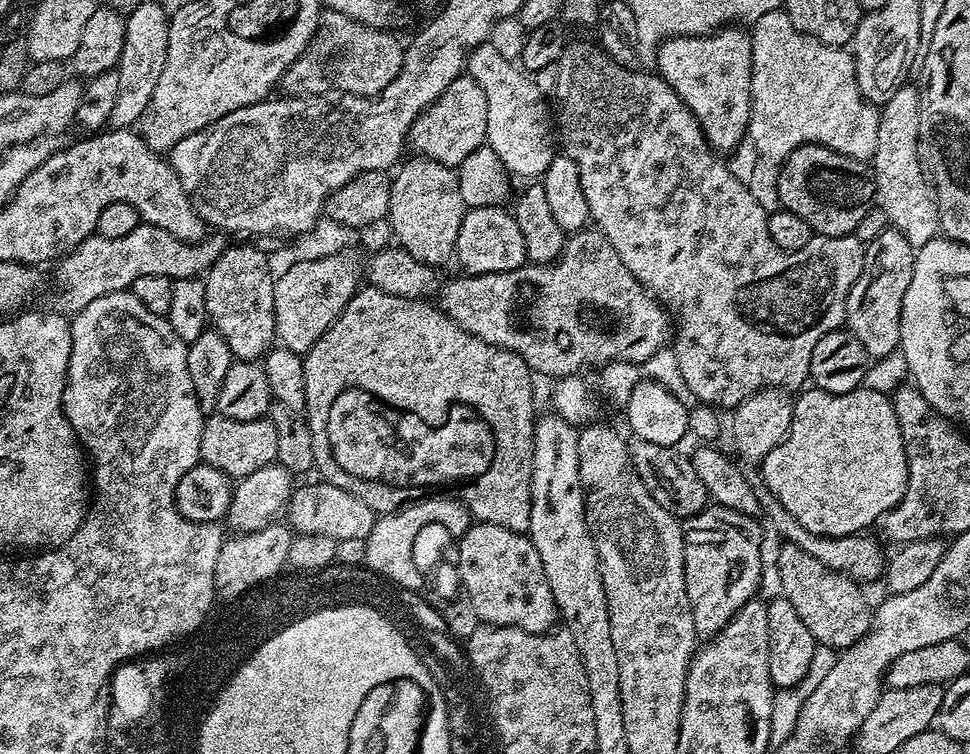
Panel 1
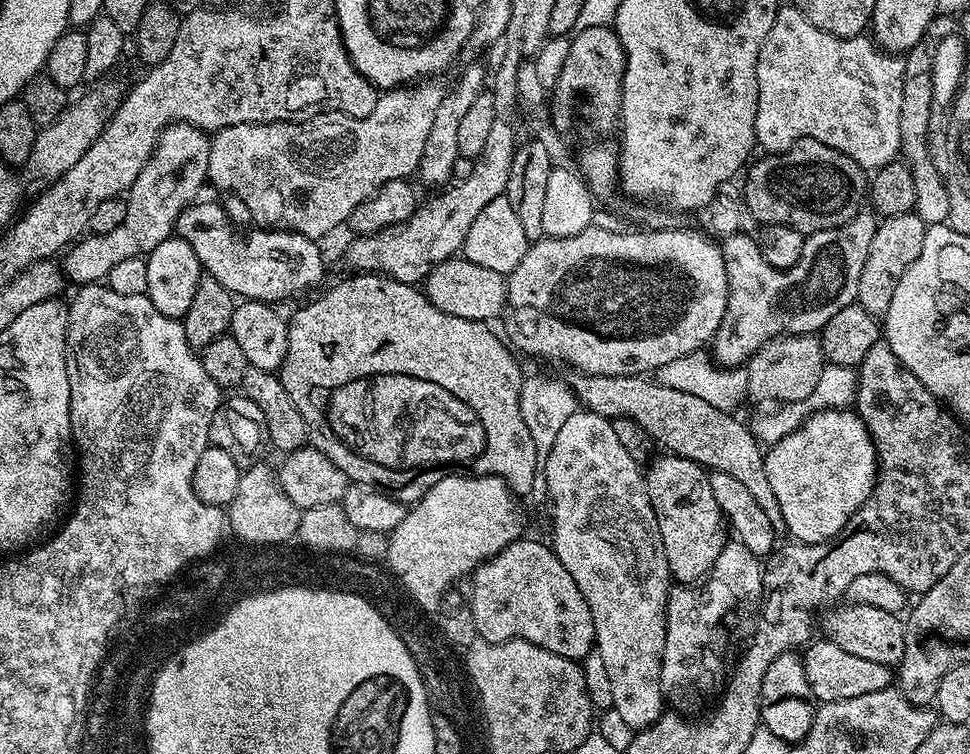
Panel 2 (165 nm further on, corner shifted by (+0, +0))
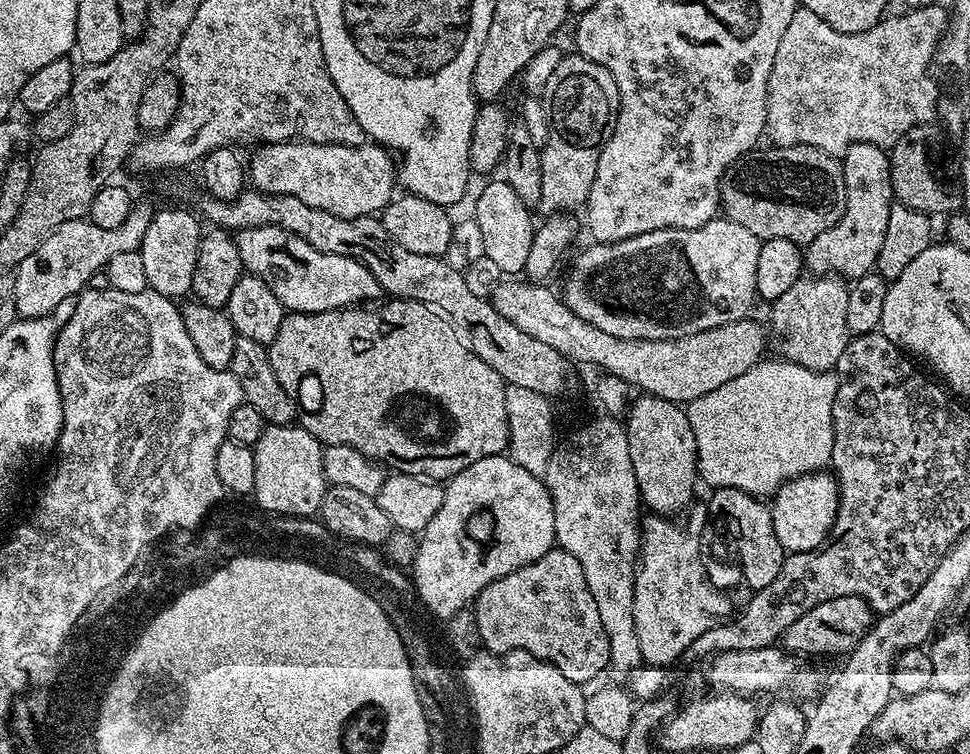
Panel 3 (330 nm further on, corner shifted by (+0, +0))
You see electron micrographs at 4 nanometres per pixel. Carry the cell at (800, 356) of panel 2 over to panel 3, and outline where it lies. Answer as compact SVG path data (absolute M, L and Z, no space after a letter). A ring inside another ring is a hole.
M831 274L800 277L769 307L770 322L775 332L784 337L779 353L796 365L815 372L833 371L850 339L846 326L848 297L848 287L841 277Z

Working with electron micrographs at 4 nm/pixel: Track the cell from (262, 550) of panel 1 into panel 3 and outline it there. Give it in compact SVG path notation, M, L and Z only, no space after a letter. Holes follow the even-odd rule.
M299 423L270 424L252 448L254 454L254 490L252 496L264 514L273 516L315 517L326 491L324 448Z

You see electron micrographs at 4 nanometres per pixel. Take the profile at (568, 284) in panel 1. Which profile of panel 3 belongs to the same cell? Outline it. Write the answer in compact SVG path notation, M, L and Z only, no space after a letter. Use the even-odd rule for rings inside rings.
M717 218L706 222L697 228L663 228L654 230L650 234L638 234L634 238L626 238L622 242L613 244L589 243L589 248L584 248L576 256L568 277L564 280L562 299L564 304L582 322L590 322L590 326L598 326L598 330L606 330L606 334L614 334L614 338L638 338L639 340L665 340L666 338L682 338L686 334L698 334L702 330L714 330L714 326L726 326L726 322L738 322L749 315L752 303L757 303L756 275L758 274L758 250L760 239L746 226L738 226L738 222L727 218Z

